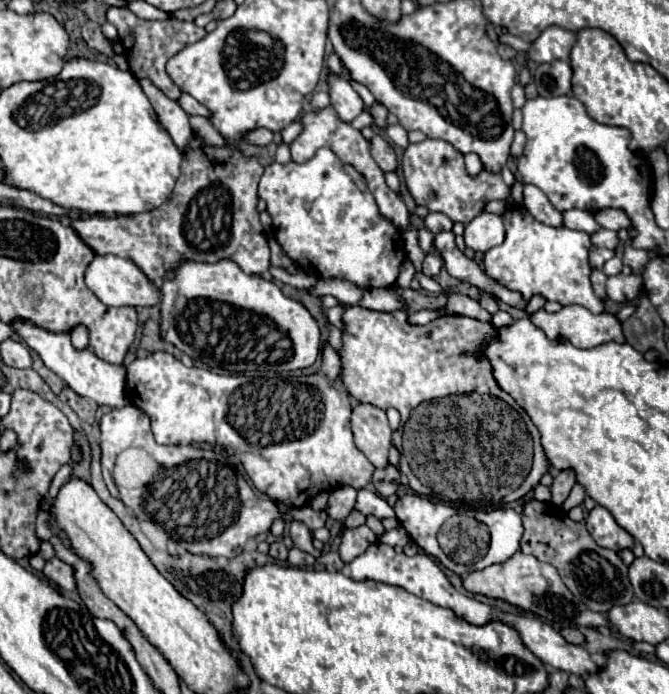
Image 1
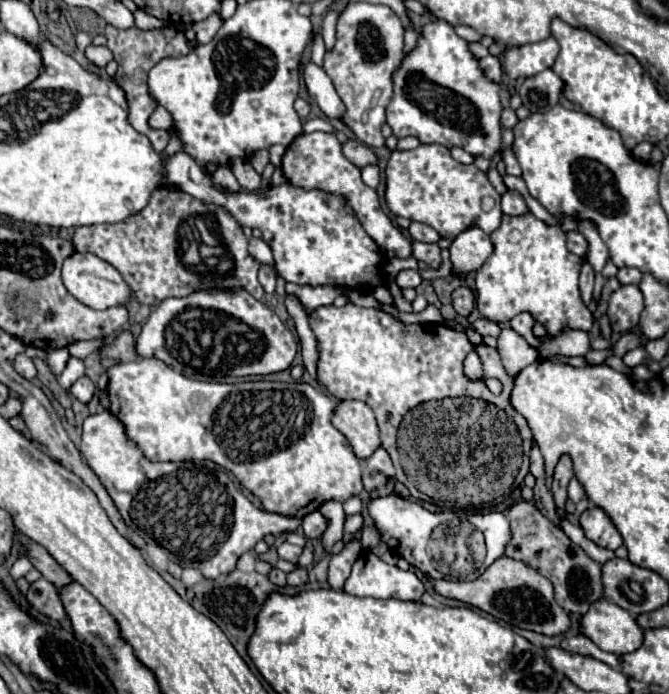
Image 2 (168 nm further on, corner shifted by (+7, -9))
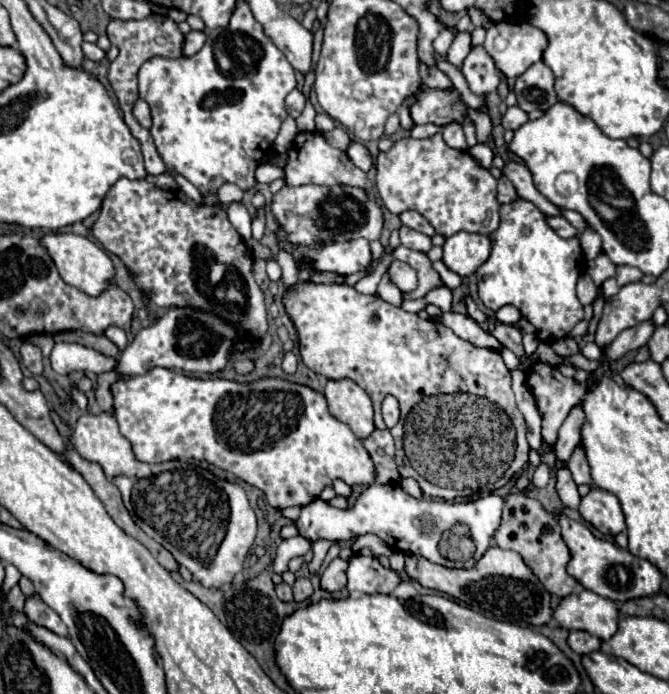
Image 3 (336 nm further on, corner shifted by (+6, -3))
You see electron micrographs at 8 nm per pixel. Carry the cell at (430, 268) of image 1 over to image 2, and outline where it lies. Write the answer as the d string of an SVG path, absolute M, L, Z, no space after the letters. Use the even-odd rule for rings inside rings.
M402 270L396 276L396 284L400 288L416 288L420 282L422 282L422 278L420 278L418 270Z

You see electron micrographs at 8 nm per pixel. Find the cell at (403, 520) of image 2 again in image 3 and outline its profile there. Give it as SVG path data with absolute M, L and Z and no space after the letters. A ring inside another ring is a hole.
M371 484L369 488L365 488L361 492L361 496L357 498L357 504L353 504L347 510L333 508L331 504L323 502L321 498L313 500L311 504L301 508L301 516L297 518L295 526L297 526L299 534L303 538L307 538L309 542L315 542L319 538L339 542L339 540L349 540L349 538L357 538L361 534L373 532L381 540L385 540L391 550L397 550L403 554L417 554L417 556L423 556L435 564L454 568L457 564L451 560L445 560L437 552L437 544L439 544L439 536L443 534L443 530L451 528L457 522L463 522L471 528L471 538L475 540L476 553L469 562L463 562L461 566L472 568L491 546L493 534L501 526L501 510L503 510L503 498L495 493L481 494L475 502L433 502L429 498L417 500L417 498L405 494L399 486Z

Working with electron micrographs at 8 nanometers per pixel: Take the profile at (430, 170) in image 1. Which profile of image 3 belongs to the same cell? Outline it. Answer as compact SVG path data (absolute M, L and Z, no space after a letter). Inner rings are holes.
M439 132L425 140L397 140L391 150L379 152L375 168L377 190L393 214L415 210L445 238L461 230L491 234L499 228L497 180L469 152L449 148Z

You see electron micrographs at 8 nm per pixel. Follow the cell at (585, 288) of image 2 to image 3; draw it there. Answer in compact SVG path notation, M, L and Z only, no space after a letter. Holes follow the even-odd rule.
M583 272L579 276L579 282L577 282L577 298L579 298L579 302L583 306L585 304L591 304L597 298L597 286L595 286L595 282L591 280L591 276L587 272Z

